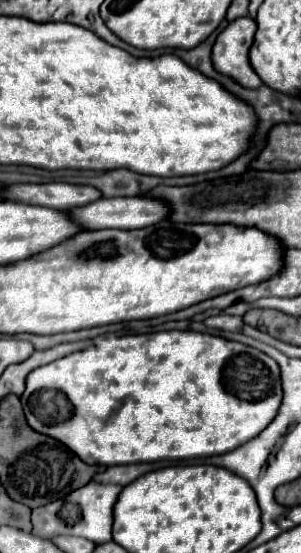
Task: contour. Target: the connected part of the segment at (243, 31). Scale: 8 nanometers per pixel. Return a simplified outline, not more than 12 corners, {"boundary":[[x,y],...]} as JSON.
{"boundary":[[237,18],[215,40],[219,74],[259,88],[249,66],[255,20]]}

